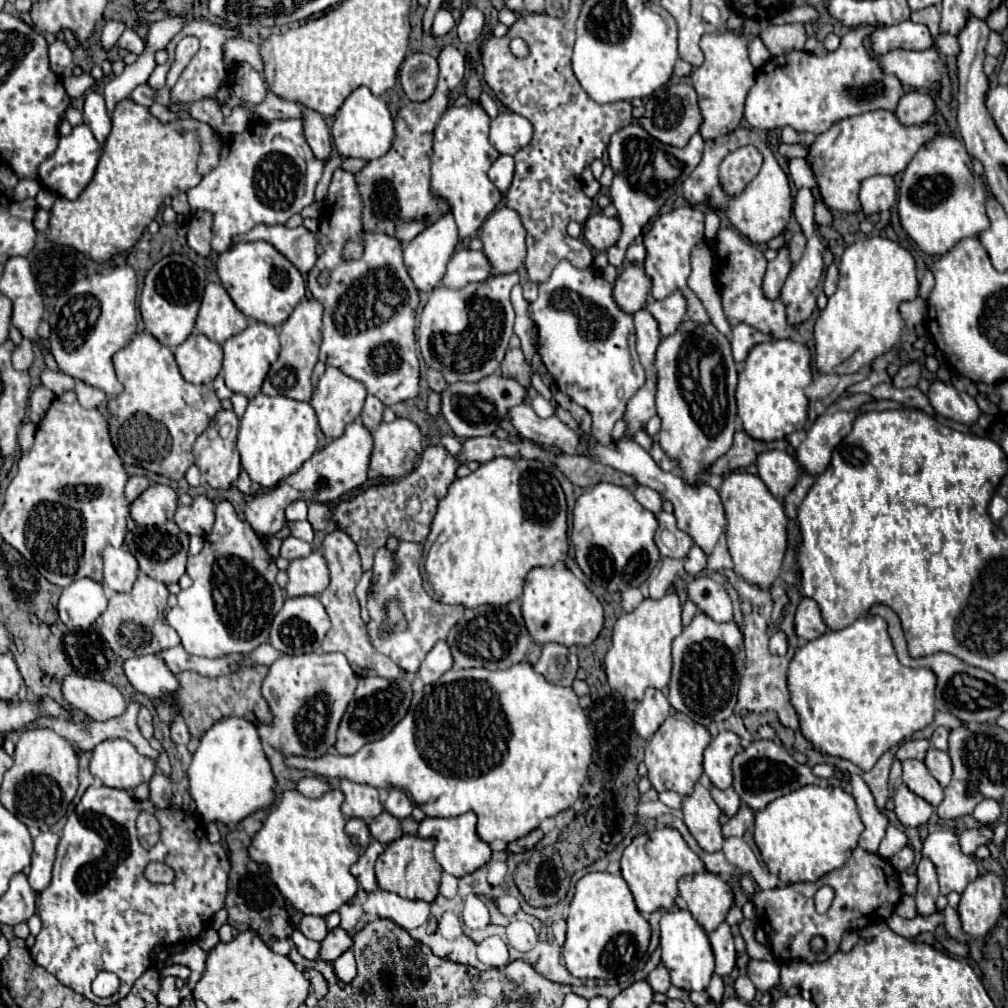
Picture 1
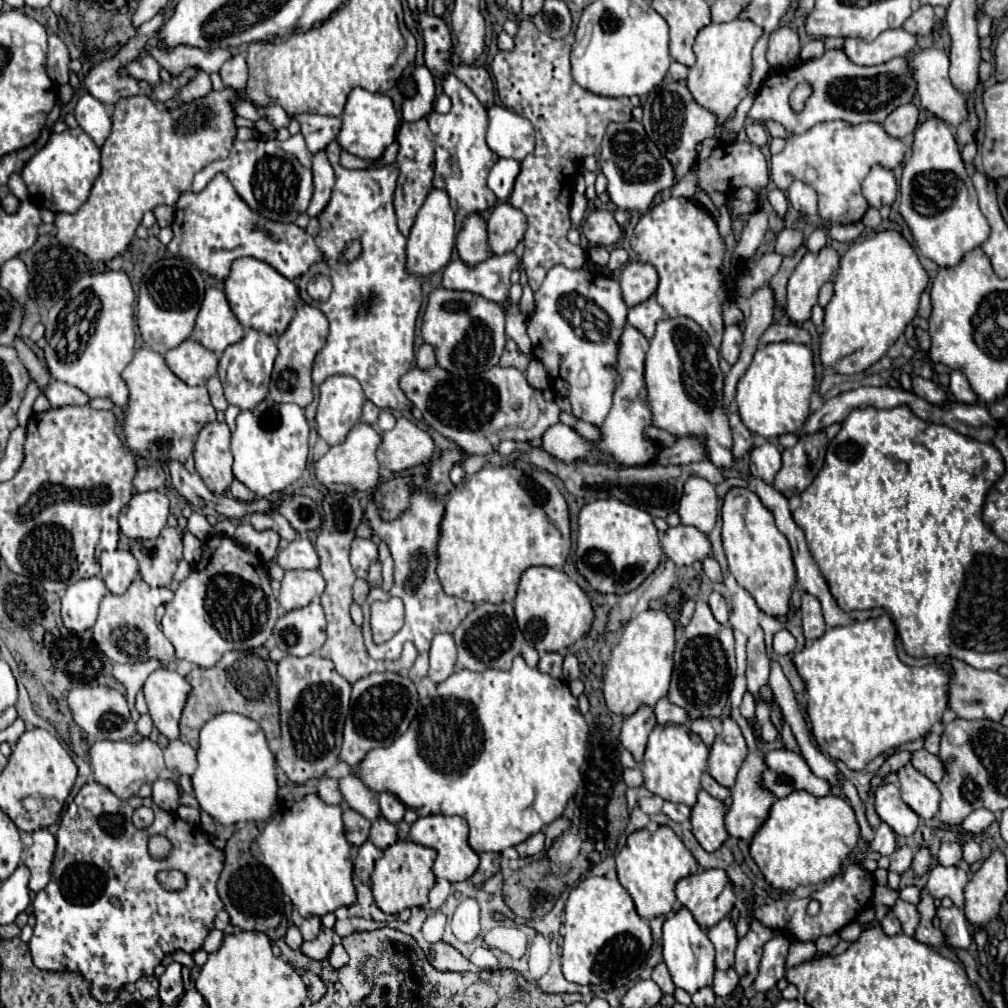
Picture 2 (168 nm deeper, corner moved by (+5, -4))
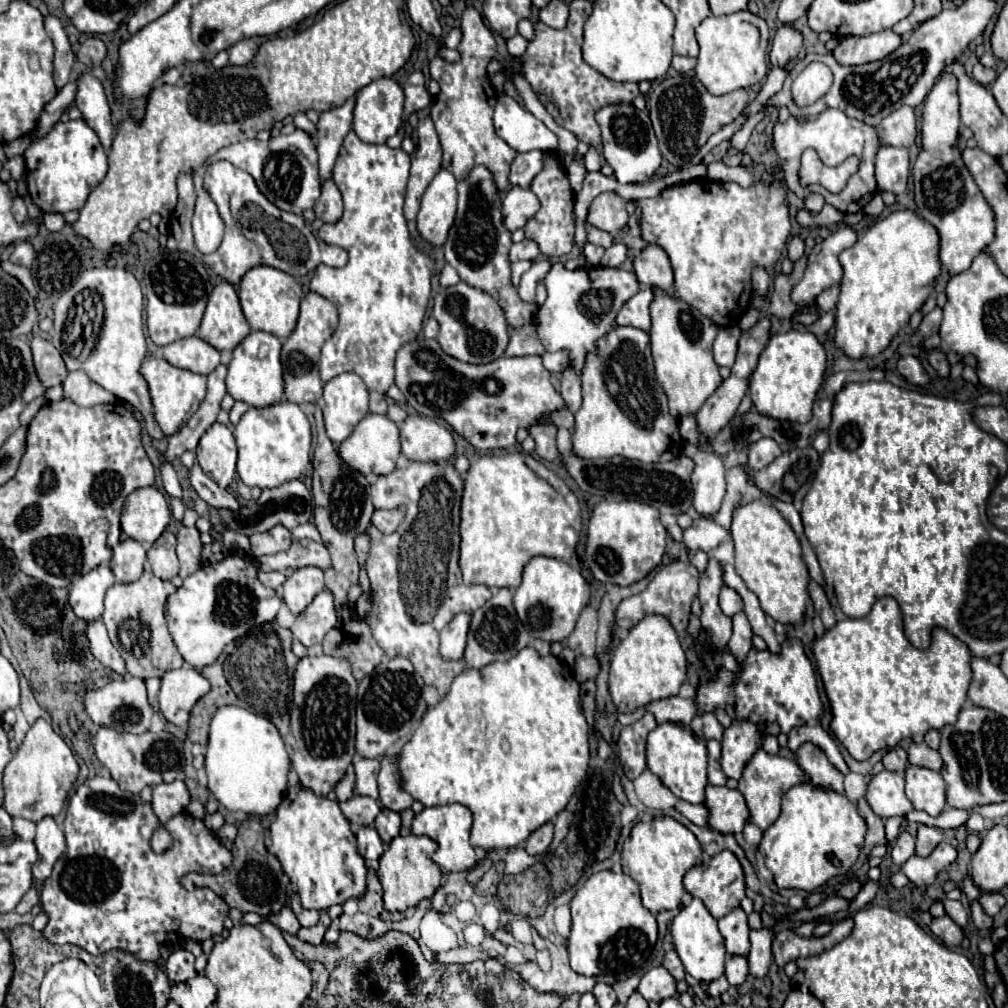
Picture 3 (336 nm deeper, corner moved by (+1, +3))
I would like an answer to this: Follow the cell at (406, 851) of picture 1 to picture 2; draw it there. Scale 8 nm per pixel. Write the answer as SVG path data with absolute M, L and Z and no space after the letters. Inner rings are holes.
M397 841L395 845L387 847L371 873L371 889L375 905L387 915L397 915L403 909L427 905L427 895L435 883L435 875L431 871L435 857L437 851L417 845L413 841Z

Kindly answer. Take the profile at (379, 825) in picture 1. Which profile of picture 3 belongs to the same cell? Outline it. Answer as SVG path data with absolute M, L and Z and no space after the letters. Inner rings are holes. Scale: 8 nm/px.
M383 808L379 812L379 816L375 818L375 830L379 832L383 842L391 842L393 838L397 838L399 836L399 828L401 828L401 818L393 810Z

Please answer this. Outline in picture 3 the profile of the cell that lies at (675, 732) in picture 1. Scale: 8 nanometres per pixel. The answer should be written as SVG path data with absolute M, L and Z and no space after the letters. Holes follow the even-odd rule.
M675 722L659 724L649 732L647 738L647 768L659 776L659 780L681 800L701 804L705 800L707 786L707 746L705 740L697 738L689 728Z

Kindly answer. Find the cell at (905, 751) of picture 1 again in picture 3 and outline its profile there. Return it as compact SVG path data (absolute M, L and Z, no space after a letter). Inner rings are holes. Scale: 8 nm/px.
M891 748L885 756L883 756L883 766L885 770L893 770L893 772L899 772L903 774L905 768L907 768L909 760L907 760L907 752L903 748Z

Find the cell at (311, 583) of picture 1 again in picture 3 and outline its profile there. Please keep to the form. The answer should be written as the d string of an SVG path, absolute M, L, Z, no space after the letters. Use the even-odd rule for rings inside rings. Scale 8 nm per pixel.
M311 566L297 568L283 584L283 602L297 616L309 606L309 602L321 590L325 590L325 580L323 580L321 568L311 568Z

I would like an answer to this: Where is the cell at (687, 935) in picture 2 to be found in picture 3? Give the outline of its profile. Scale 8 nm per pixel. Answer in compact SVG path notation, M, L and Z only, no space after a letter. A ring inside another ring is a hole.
M693 898L693 902L673 918L671 922L671 934L673 934L673 946L675 952L679 954L685 972L691 974L693 978L701 982L711 982L723 976L725 972L725 946L723 946L723 936L717 930L715 918L707 912L703 902L699 898Z

